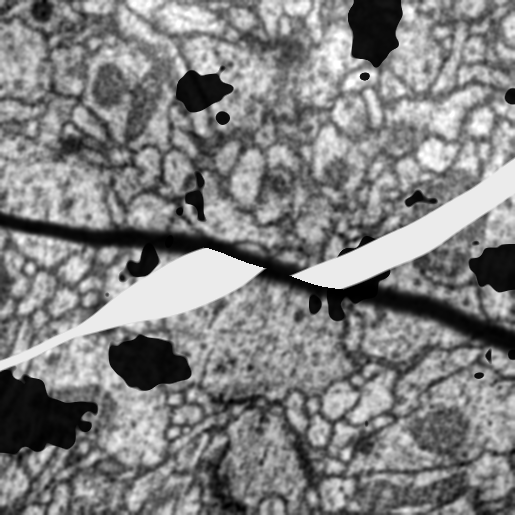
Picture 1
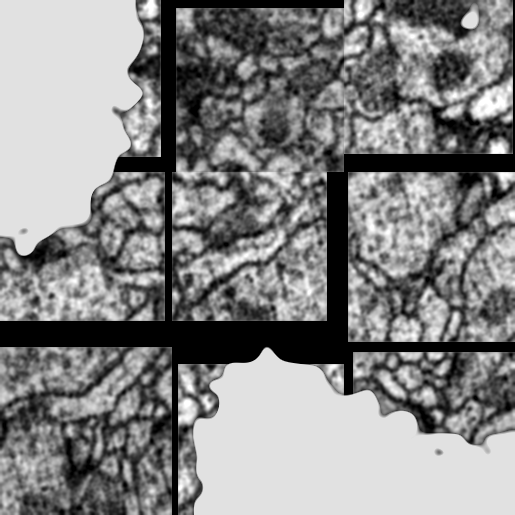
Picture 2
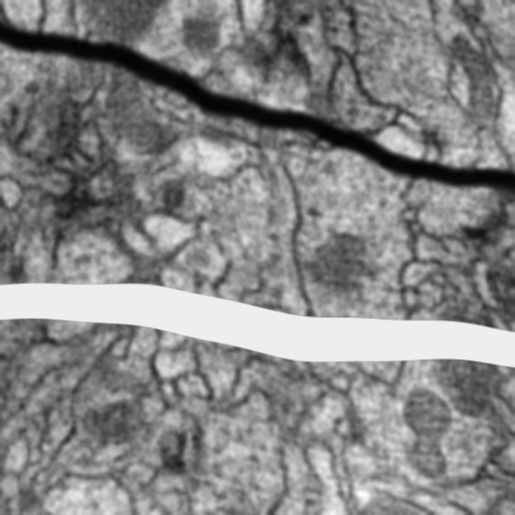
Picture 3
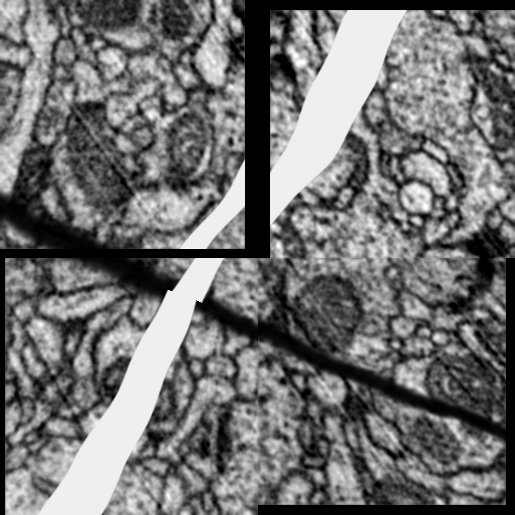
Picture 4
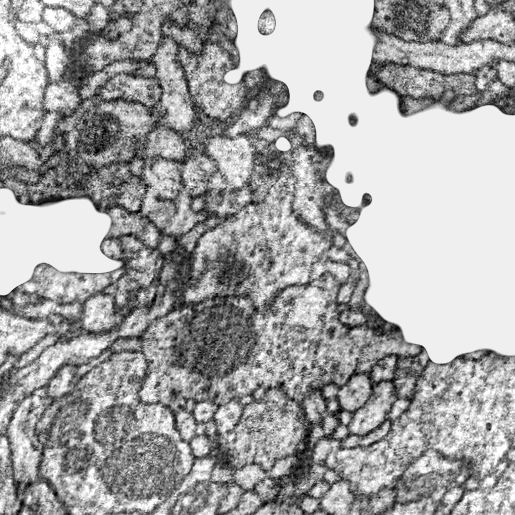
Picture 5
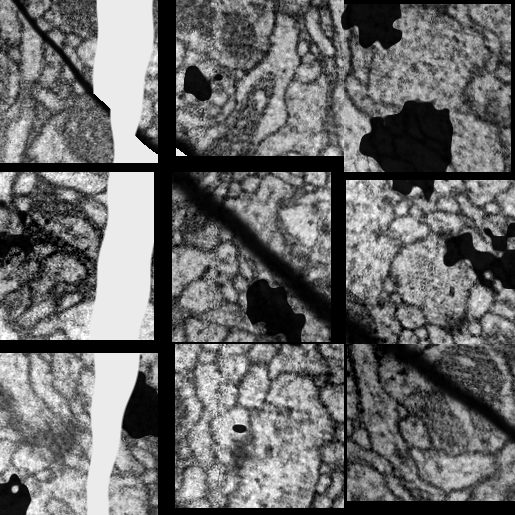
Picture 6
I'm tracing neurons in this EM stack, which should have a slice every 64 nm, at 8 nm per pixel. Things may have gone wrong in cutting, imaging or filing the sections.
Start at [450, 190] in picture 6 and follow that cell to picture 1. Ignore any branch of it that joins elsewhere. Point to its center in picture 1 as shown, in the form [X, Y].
[375, 398]

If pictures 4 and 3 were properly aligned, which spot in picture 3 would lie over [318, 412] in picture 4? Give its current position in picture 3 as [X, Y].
[307, 448]

